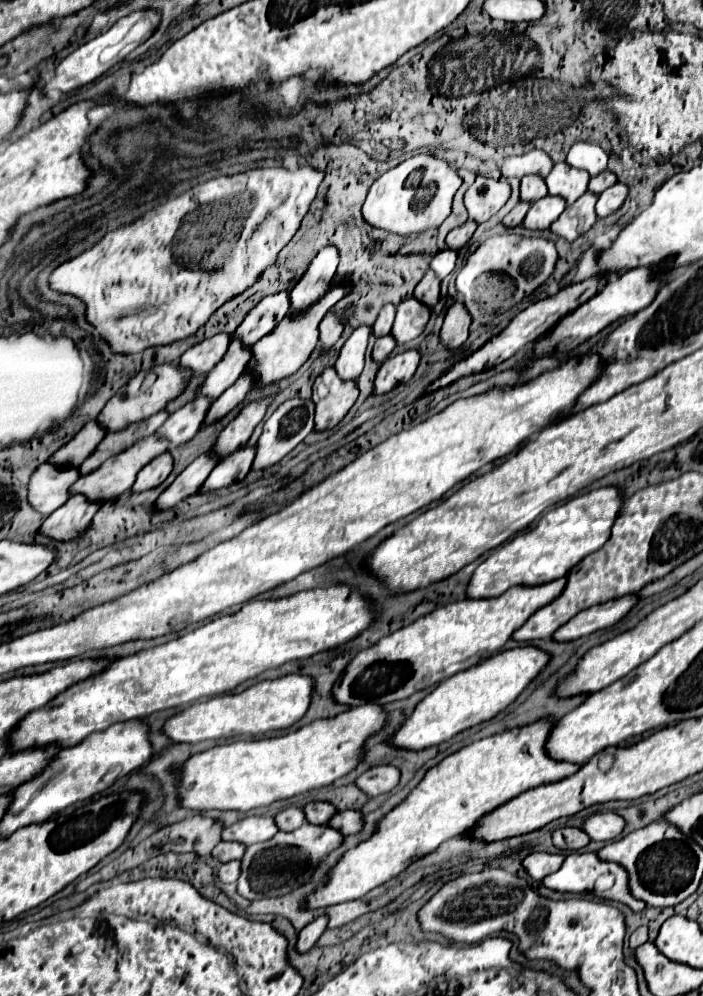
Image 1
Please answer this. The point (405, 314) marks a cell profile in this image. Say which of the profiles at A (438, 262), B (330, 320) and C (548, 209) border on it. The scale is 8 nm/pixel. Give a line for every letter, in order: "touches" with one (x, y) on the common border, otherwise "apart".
A: apart
B: apart
C: apart

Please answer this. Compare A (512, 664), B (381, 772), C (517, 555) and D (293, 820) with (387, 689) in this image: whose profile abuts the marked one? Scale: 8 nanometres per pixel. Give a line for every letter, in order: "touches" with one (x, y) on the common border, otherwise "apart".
A: touches (468, 668)
B: apart
C: touches (515, 585)
D: apart

